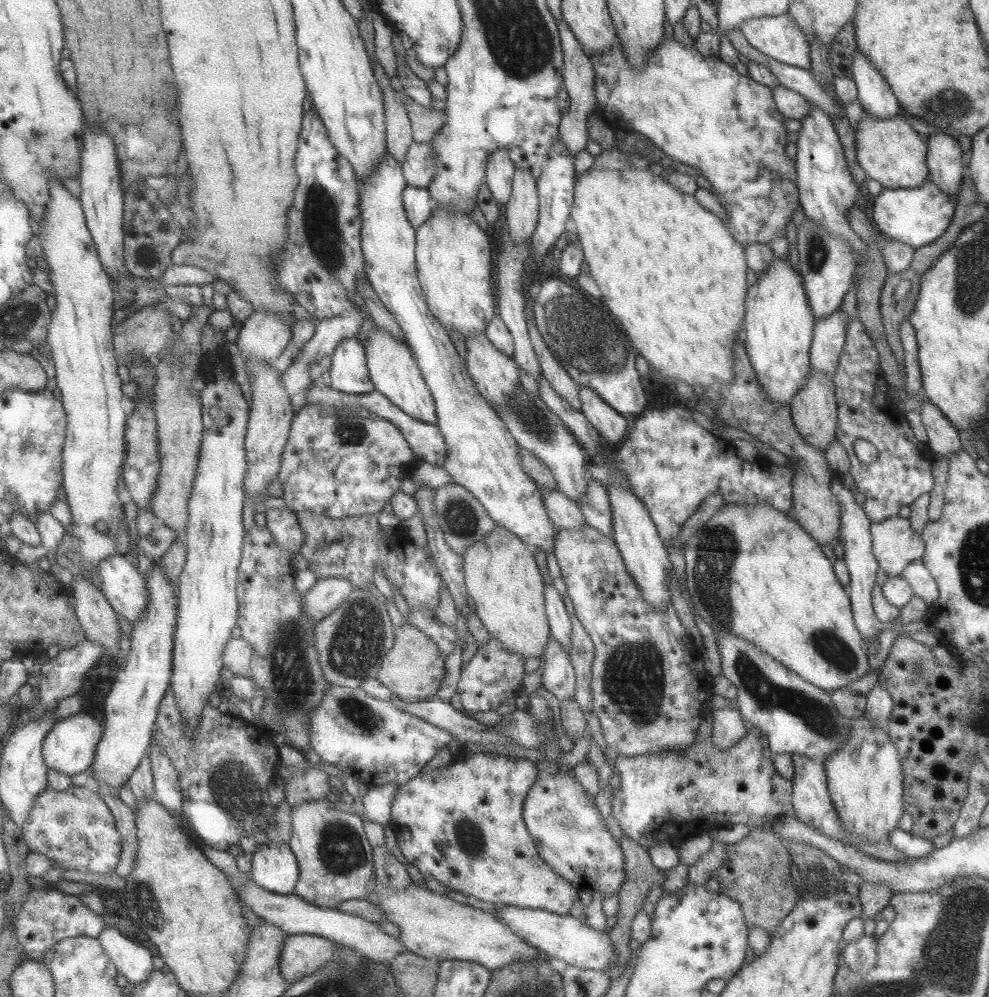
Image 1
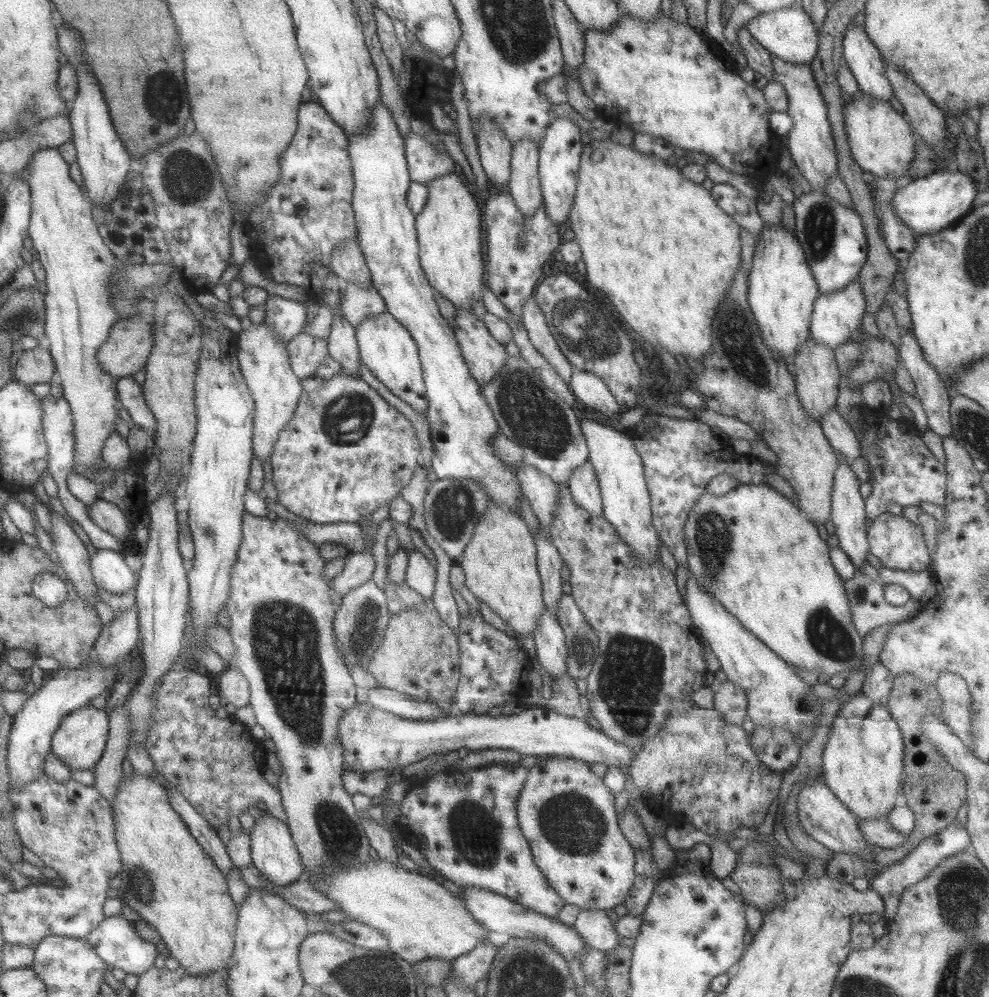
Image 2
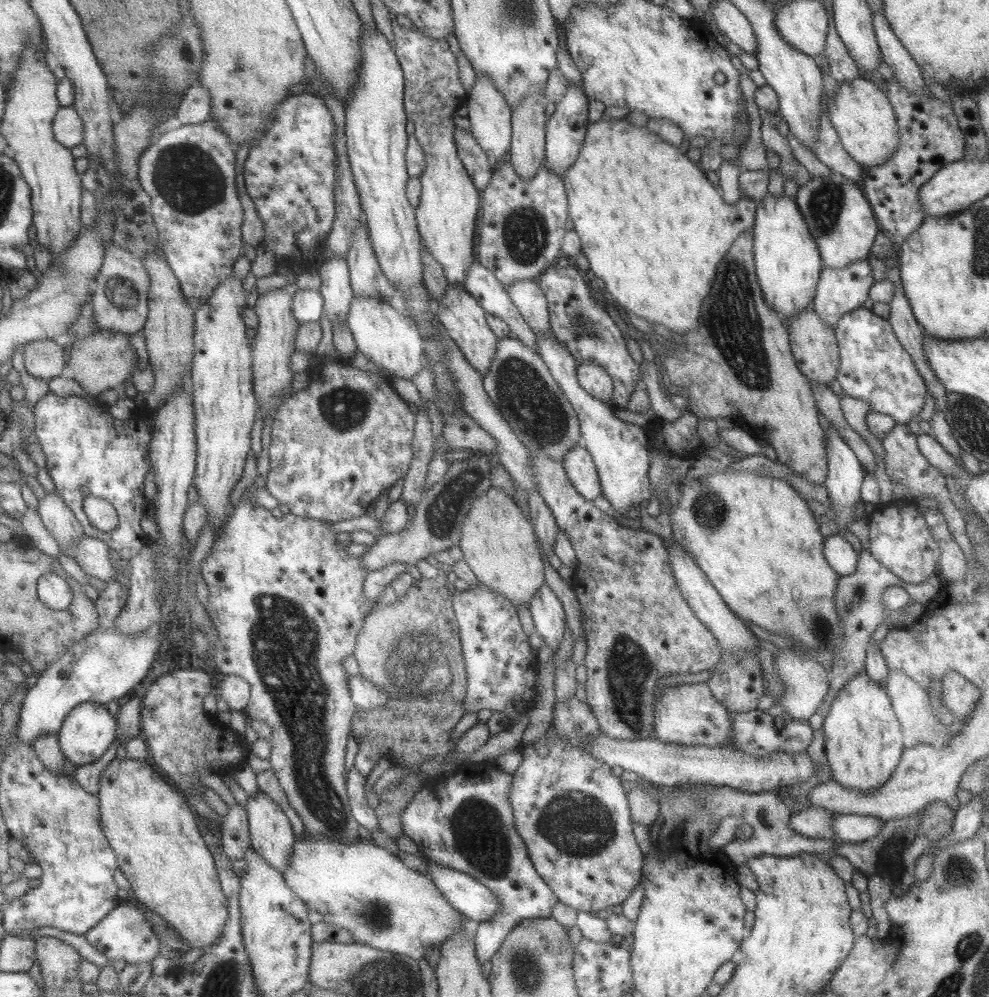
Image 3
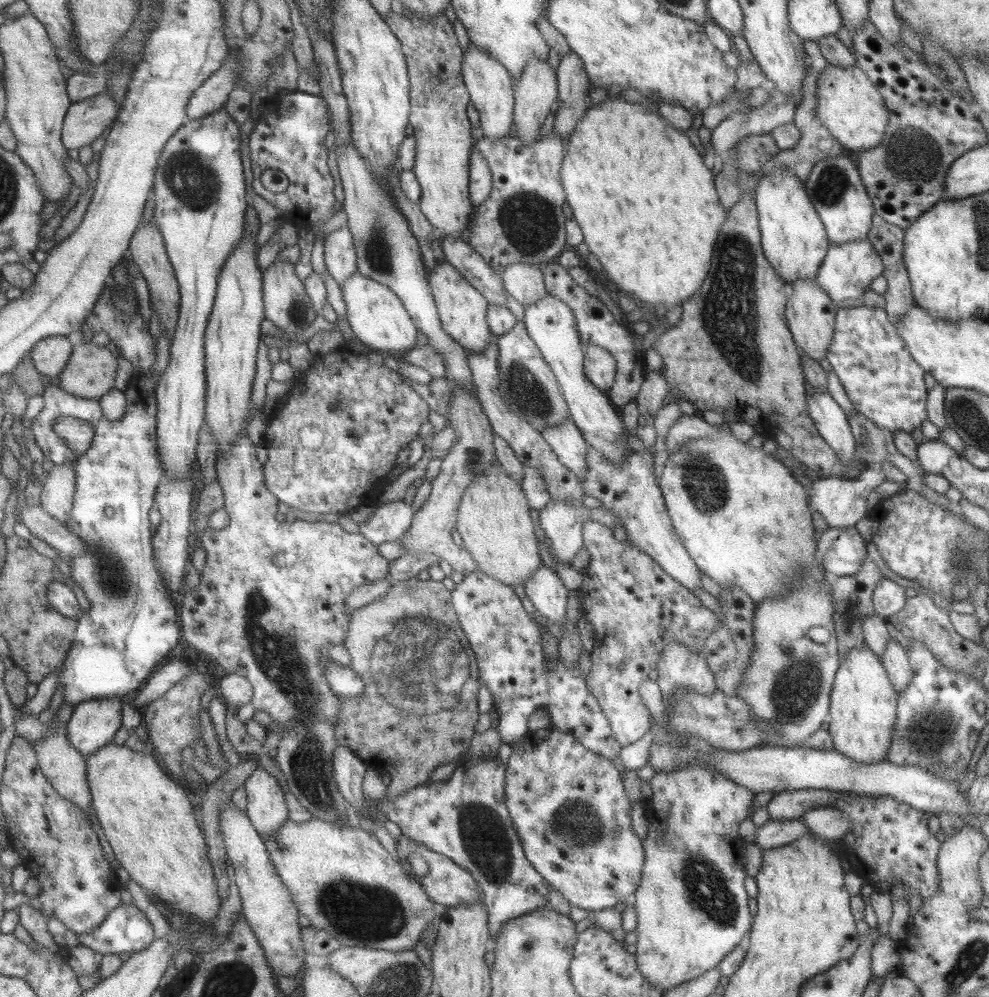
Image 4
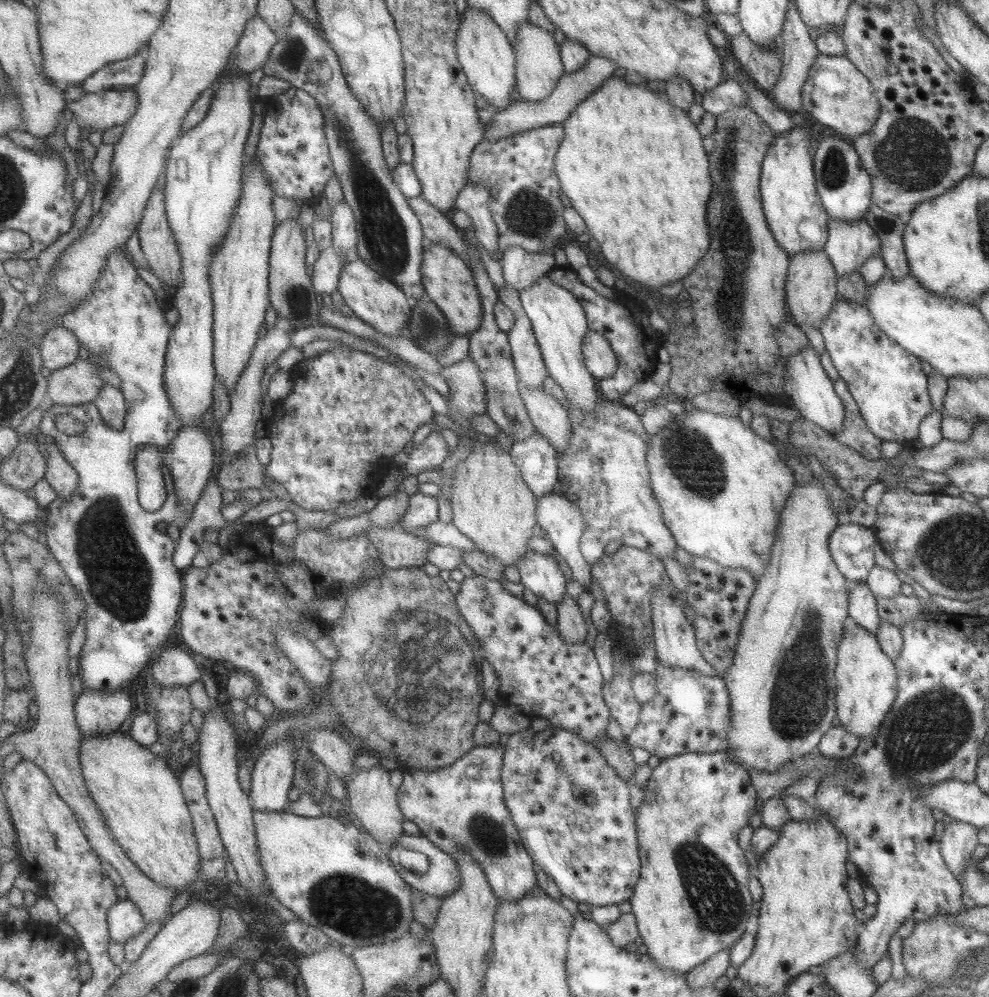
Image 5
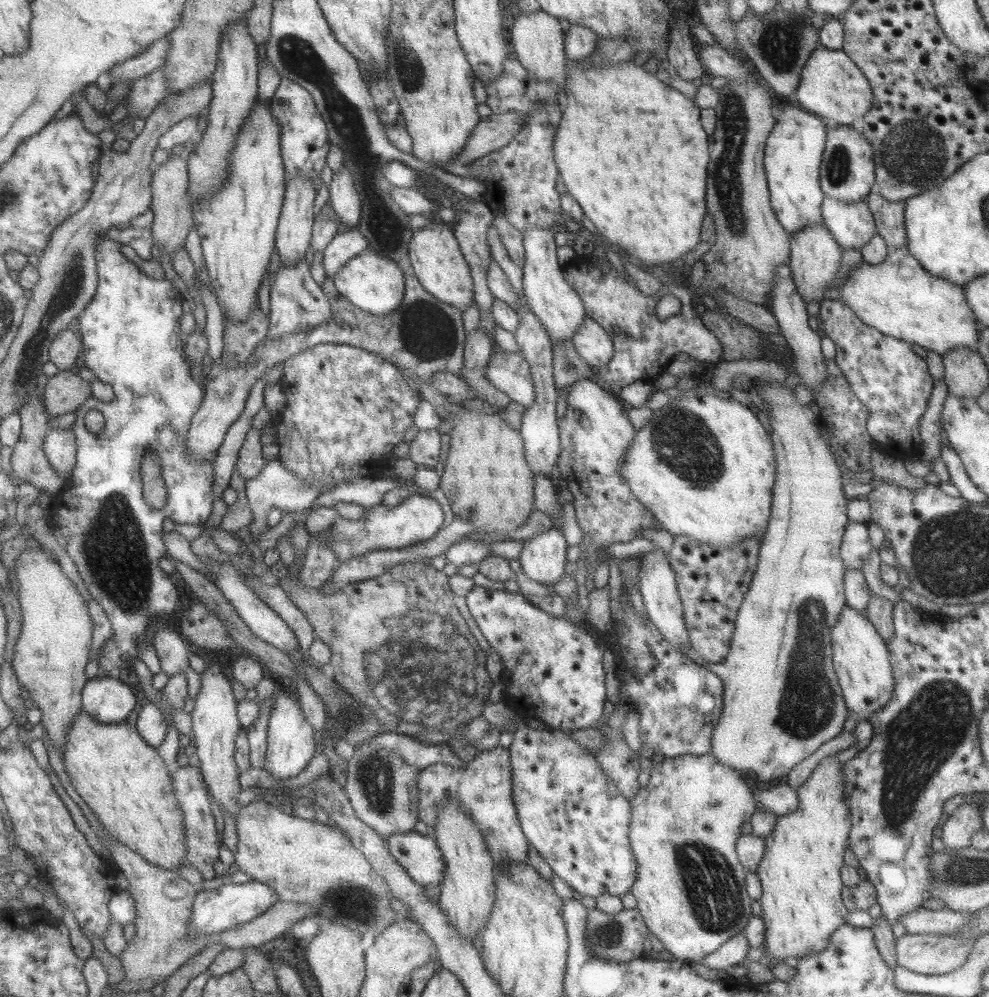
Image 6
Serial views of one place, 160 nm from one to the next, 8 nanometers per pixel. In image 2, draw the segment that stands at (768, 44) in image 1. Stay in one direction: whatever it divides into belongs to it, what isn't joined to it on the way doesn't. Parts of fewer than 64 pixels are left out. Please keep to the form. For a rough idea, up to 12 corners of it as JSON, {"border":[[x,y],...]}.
{"border":[[800,1],[760,13],[743,27],[767,52],[809,64],[815,23]]}

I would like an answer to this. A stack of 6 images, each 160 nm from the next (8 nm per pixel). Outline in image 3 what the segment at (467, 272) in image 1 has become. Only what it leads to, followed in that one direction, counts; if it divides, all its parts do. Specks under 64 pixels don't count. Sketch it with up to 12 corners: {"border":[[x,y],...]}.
{"border":[[391,22],[425,167],[424,250],[464,288],[480,207],[457,158],[465,103],[446,40]]}

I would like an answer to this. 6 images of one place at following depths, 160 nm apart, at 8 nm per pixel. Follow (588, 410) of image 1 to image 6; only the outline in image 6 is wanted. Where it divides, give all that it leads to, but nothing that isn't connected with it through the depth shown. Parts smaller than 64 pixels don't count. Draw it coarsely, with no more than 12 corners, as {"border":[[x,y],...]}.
{"border":[[587,317],[573,334],[577,354],[594,370],[614,351],[606,331]]}

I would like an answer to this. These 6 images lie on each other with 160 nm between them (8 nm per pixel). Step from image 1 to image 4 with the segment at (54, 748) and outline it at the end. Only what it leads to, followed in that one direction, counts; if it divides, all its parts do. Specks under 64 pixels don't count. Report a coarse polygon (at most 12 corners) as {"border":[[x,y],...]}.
{"border":[[121,699],[80,702],[67,724],[89,758],[121,730]]}

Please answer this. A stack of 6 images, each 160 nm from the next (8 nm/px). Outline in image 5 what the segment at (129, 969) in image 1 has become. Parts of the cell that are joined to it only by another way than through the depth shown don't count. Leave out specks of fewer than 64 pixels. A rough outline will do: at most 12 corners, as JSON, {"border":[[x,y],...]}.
{"border":[[129,898],[116,902],[108,922],[110,942],[126,944],[150,926]]}

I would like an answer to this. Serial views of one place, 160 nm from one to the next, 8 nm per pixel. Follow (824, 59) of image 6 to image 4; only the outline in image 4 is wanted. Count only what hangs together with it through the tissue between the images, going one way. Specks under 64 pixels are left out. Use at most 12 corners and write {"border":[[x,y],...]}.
{"border":[[859,66],[816,82],[816,113],[850,154],[884,138],[888,110]]}

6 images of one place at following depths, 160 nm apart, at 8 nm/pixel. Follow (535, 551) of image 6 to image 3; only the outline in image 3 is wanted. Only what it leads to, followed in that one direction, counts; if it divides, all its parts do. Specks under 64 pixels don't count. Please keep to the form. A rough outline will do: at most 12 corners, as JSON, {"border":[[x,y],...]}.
{"border":[[544,583],[527,606],[535,632],[555,651],[565,613]]}

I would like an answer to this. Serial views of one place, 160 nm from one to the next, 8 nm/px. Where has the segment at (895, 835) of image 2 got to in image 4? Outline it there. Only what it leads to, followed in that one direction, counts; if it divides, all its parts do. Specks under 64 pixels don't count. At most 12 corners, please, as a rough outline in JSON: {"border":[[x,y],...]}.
{"border":[[833,807],[799,816],[812,834],[836,841],[852,823]]}

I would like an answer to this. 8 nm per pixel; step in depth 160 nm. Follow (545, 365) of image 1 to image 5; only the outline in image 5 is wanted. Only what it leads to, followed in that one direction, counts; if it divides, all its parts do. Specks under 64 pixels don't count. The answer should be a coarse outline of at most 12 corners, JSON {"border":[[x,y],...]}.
{"border":[[504,250],[505,283],[518,293],[556,268],[552,251]]}

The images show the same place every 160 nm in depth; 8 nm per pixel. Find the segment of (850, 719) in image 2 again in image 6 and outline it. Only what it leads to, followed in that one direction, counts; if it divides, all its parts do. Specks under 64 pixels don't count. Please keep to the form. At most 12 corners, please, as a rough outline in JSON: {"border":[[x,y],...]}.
{"border":[[844,606],[831,627],[845,706],[867,720],[892,697],[889,653]]}

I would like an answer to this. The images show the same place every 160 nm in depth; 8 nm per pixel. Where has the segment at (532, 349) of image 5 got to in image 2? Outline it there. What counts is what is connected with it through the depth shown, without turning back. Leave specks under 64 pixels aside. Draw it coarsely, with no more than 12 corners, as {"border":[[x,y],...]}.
{"border":[[523,357],[480,387],[500,432],[559,485],[588,461],[578,412]]}

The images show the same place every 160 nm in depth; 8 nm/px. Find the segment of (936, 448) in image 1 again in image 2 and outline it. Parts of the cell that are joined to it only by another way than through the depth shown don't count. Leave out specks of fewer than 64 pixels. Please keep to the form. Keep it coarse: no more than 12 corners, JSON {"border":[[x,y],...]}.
{"border":[[899,330],[900,362],[927,429],[951,437],[950,390],[925,361],[911,330]]}

